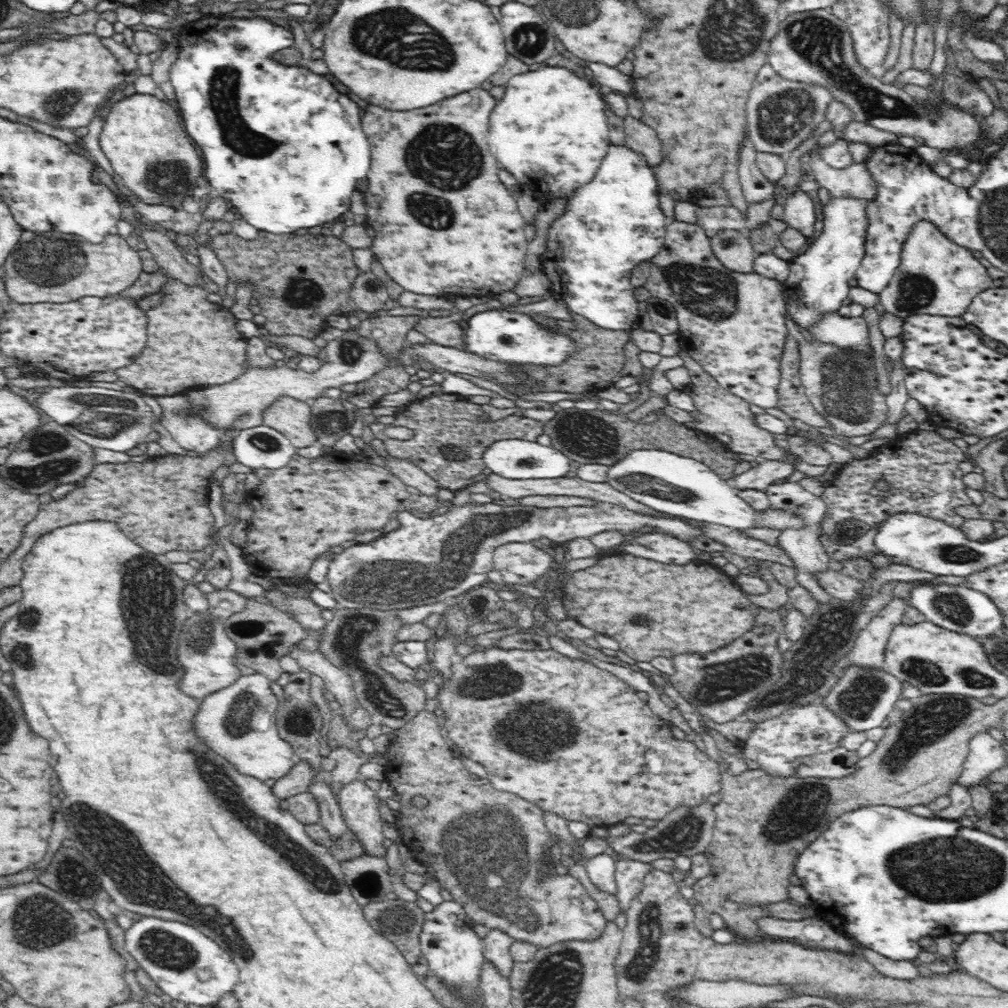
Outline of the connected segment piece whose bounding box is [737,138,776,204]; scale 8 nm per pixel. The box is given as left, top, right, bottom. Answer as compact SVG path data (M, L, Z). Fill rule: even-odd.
M748 138L741 142L739 148L739 165L737 171L744 199L750 203L759 203L772 199L776 181L768 180L756 165L756 149Z

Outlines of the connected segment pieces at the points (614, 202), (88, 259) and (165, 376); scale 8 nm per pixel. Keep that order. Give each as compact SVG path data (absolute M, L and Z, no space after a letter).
M610 144L596 176L565 198L565 213L551 224L547 232L541 270L548 277L552 292L567 304L572 313L607 331L631 331L634 322L641 317L641 304L634 297L635 287L630 280L632 270L659 253L669 221L659 205L658 181L653 167L626 145Z
M23 230L21 236L14 256L4 264L3 277L8 299L18 304L69 303L85 296L118 295L143 273L137 251L118 233L105 236L100 244L84 242L78 235L66 236L58 231L36 234Z
M166 276L166 282L164 282L164 286L162 286L162 288L160 288L160 290L158 291L165 292L165 295L163 296L163 301L157 307L151 308L145 312L147 320L146 346L144 346L142 354L140 354L140 356L134 363L128 364L128 366L126 367L118 368L118 370L115 371L115 373L118 374L119 376L118 383L122 385L131 386L146 395L151 395L154 397L172 396L180 392L184 392L186 390L204 389L211 387L212 385L226 384L232 382L232 380L238 378L242 373L248 371L246 356L247 338L244 337L244 335L242 335L242 333L240 333L236 329L237 318L232 313L230 313L229 309L224 307L224 305L215 304L208 301L208 299L206 299L208 293L206 292L204 287L201 286L201 284L196 284L196 286L188 286L187 284L184 284L183 282L176 280L175 278L169 278L169 276Z

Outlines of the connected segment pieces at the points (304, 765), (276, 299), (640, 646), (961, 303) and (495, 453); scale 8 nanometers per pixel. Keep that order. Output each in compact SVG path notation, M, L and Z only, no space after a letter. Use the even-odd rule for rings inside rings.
M299 761L290 768L290 772L282 778L278 778L271 787L272 792L278 800L289 799L302 792L308 791L309 785L312 783L314 776L314 766L317 763L308 761Z
M257 230L252 239L243 239L234 232L219 234L210 241L210 248L224 265L228 278L238 286L240 283L250 283L254 287L254 296L259 300L261 314L266 317L261 330L272 336L290 336L292 334L312 339L323 328L322 316L330 314L346 314L354 309L355 303L349 295L354 280L361 272L354 264L353 248L340 238L306 233L296 236L293 233L277 235L264 230Z
M614 554L611 556L599 556L596 564L570 574L570 578L563 584L562 600L567 611L568 618L578 621L582 626L587 626L595 631L595 633L602 633L608 635L610 638L616 640L619 648L626 652L630 658L640 662L650 662L656 656L666 656L673 658L676 655L684 653L708 653L716 649L722 648L736 640L742 634L748 632L756 623L757 615L760 608L750 602L747 593L736 584L735 580L730 579L720 567L706 562L690 561L685 565L664 564L663 562L656 562L648 560L646 557L634 556L630 554Z
M919 220L901 246L900 266L889 285L879 292L885 310L905 319L914 315L962 316L976 294L992 288L992 278L972 251L960 247L938 231L934 223Z
M503 439L493 442L483 453L485 468L491 473L503 478L522 479L548 479L567 477L571 472L571 460L552 446L544 446L536 441L523 439Z

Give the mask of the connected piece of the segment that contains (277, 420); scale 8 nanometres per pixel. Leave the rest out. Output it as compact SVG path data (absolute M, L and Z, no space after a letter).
M290 396L278 397L263 410L263 424L281 432L295 448L304 448L305 446L316 444L317 438L313 426L310 425L310 420L312 420L310 407L310 403L294 399Z

